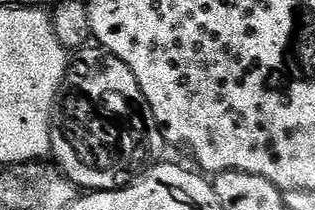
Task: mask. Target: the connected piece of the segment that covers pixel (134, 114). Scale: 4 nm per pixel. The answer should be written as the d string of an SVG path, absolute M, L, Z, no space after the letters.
M97 45L87 46L79 50L77 55L62 81L60 102L50 129L50 155L75 187L87 192L115 191L118 187L134 182L139 175L146 174L163 158L162 150L168 147L166 136L158 126L144 93L140 93L140 85L132 69L128 69L120 57L111 55Z

